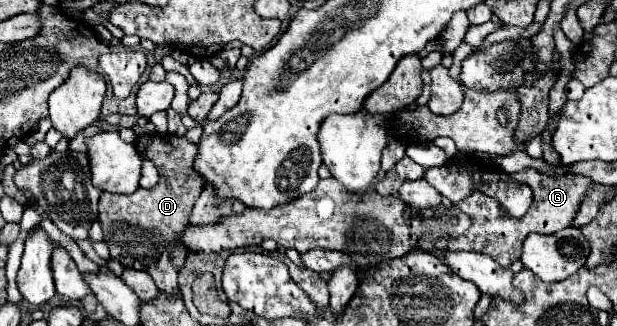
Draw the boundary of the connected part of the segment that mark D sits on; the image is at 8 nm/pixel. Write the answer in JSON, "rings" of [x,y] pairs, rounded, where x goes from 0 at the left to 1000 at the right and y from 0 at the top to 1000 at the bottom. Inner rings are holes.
{"rings":[[[229,414],[229,420],[222,420],[219,445],[238,488],[245,488],[254,506],[258,561],[248,580],[225,574],[219,592],[196,592],[196,598],[167,592],[164,598],[164,610],[160,610],[160,678],[164,678],[167,715],[170,715],[167,739],[173,745],[173,758],[180,770],[180,794],[196,801],[203,819],[238,831],[248,850],[251,874],[267,905],[293,911],[293,893],[290,893],[290,874],[287,874],[287,837],[300,807],[303,770],[290,764],[290,752],[280,745],[280,727],[303,696],[306,666],[310,666],[310,641],[313,641],[316,617],[323,610],[329,567],[332,567],[329,543],[323,543],[323,531],[316,531],[316,518],[313,518],[316,469],[319,469],[323,451],[316,439],[310,439],[303,420],[284,420],[284,414],[264,414],[264,420],[261,414]]]}

